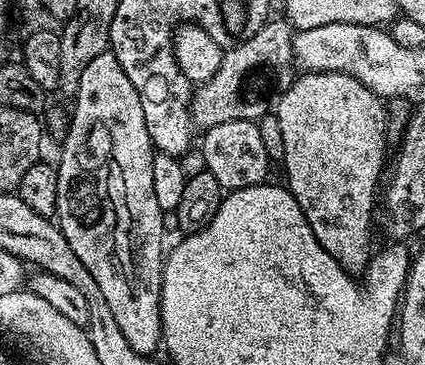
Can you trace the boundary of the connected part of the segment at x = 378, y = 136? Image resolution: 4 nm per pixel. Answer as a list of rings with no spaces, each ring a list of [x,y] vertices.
[[[312,71],[302,72],[294,79],[294,83],[287,90],[281,91],[276,98],[276,110],[278,106],[278,134],[282,137],[282,166],[286,169],[284,185],[290,191],[291,196],[300,204],[300,212],[304,212],[304,220],[308,220],[308,228],[312,228],[312,236],[338,261],[352,276],[358,276],[370,265],[372,249],[370,250],[370,221],[374,218],[374,193],[378,190],[378,177],[382,174],[382,165],[386,162],[386,142],[388,143],[388,109],[387,103],[381,97],[365,87],[352,75],[340,71]]]

